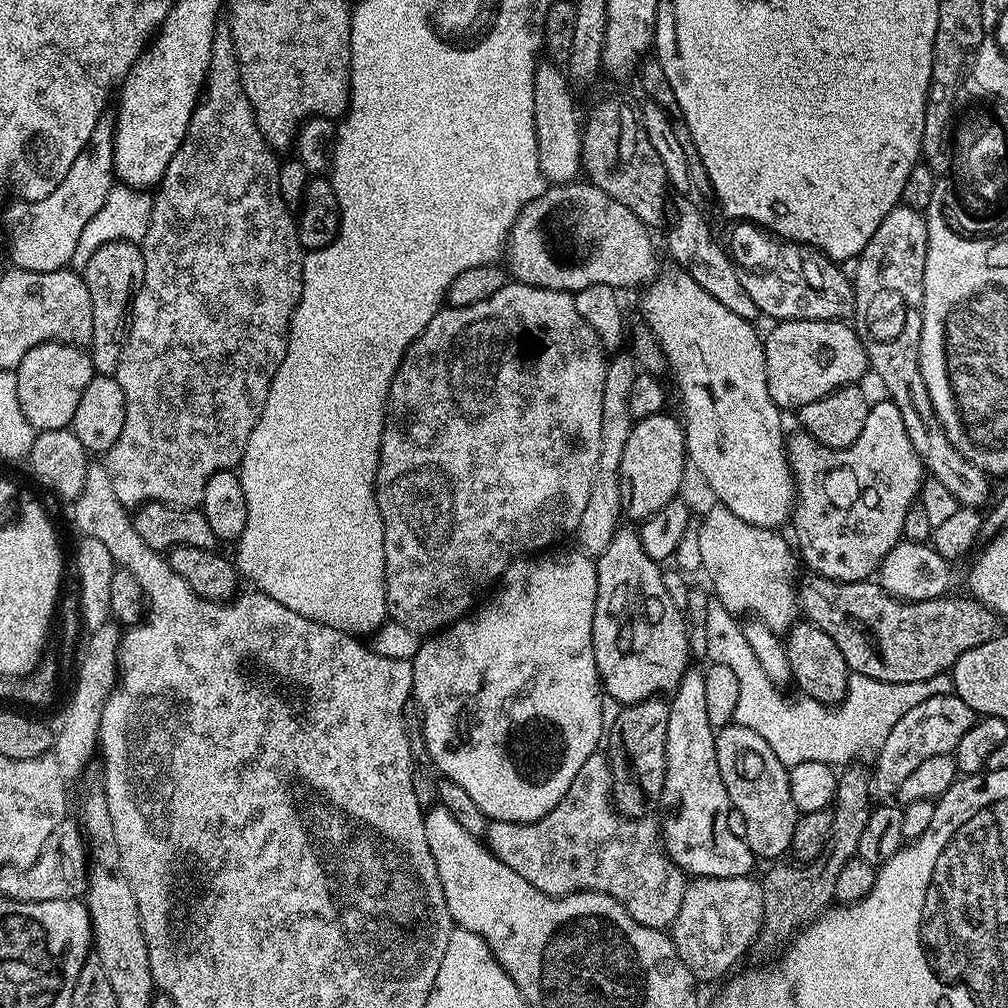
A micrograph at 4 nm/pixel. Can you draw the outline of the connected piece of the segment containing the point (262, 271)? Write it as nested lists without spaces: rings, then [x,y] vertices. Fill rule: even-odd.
[[[217,27],[216,33],[214,34],[214,42],[212,43],[212,61],[208,67],[208,76],[204,79],[203,93],[188,123],[188,129],[184,135],[182,146],[178,146],[178,150],[170,158],[170,166],[166,166],[166,174],[161,178],[152,196],[150,226],[146,230],[146,238],[142,241],[144,281],[142,282],[142,286],[136,289],[134,299],[130,305],[130,323],[126,328],[124,349],[120,355],[118,370],[115,375],[118,386],[122,386],[122,394],[126,398],[126,422],[122,422],[122,434],[118,434],[118,442],[114,442],[114,446],[110,446],[110,450],[106,454],[106,467],[110,474],[110,482],[114,482],[114,494],[118,494],[118,502],[122,502],[125,508],[129,510],[135,510],[141,504],[151,504],[153,502],[170,504],[173,508],[200,508],[202,498],[206,494],[206,482],[210,482],[210,478],[219,472],[239,469],[240,459],[244,457],[244,451],[246,450],[246,442],[250,438],[250,430],[254,430],[254,426],[262,414],[262,406],[266,406],[266,398],[268,397],[268,391],[272,385],[274,374],[278,370],[278,366],[282,366],[282,362],[286,358],[288,328],[292,324],[292,312],[302,298],[302,266],[304,265],[304,253],[306,250],[300,244],[300,239],[296,233],[296,220],[294,219],[293,209],[285,202],[280,193],[280,164],[278,163],[278,159],[276,160],[276,156],[277,153],[264,141],[264,135],[258,130],[256,119],[254,118],[254,110],[242,90],[240,71],[238,70],[238,62],[234,54],[234,46],[232,45],[232,33],[228,31],[227,27]]]

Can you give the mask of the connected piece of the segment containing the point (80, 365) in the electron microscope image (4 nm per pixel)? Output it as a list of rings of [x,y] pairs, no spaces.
[[[56,340],[34,346],[14,371],[18,382],[18,406],[22,406],[26,422],[30,422],[36,432],[69,427],[74,410],[78,410],[78,401],[94,375],[92,357],[83,347],[59,344]]]

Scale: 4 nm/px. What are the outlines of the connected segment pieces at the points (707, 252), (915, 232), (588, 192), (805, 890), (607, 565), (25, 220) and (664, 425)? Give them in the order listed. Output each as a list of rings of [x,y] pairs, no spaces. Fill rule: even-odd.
[[[684,204],[680,208],[680,213],[672,220],[672,225],[668,228],[668,252],[676,262],[675,267],[682,270],[706,294],[718,298],[726,310],[734,310],[738,318],[743,320],[755,321],[758,313],[754,302],[750,299],[750,294],[746,294],[746,286],[742,286],[740,274],[731,258],[728,257],[727,251],[718,241],[712,237],[712,230],[708,226],[708,220],[692,204]]]
[[[897,206],[882,218],[882,226],[874,230],[874,238],[866,242],[854,264],[854,327],[868,355],[869,369],[876,371],[888,391],[887,399],[896,403],[902,422],[906,422],[906,434],[910,434],[910,444],[924,463],[925,473],[931,479],[933,476],[956,499],[957,505],[980,510],[989,503],[989,477],[954,450],[950,438],[940,428],[926,382],[922,382],[918,342],[922,338],[927,241],[928,220],[923,211]]]
[[[587,182],[558,184],[545,187],[538,198],[534,198],[520,211],[520,217],[508,235],[502,260],[509,277],[517,284],[573,294],[586,290],[586,286],[599,284],[617,290],[639,289],[657,275],[656,248],[648,232],[651,232],[649,225],[643,224],[631,208],[622,206],[622,202],[610,198],[610,194],[600,188]]]
[[[852,770],[841,771],[836,781],[836,798],[830,808],[833,825],[824,852],[818,854],[813,861],[797,863],[794,868],[787,868],[786,865],[780,864],[784,862],[773,863],[769,867],[773,868],[765,874],[764,880],[759,881],[764,899],[762,932],[765,937],[768,935],[768,940],[772,944],[783,945],[791,941],[801,928],[811,924],[836,900],[834,882],[838,882],[838,873],[842,870],[842,866],[846,866],[846,862],[857,856],[858,842],[862,838],[866,818],[870,818],[874,807],[874,793],[867,771],[866,773],[848,771]]]
[[[617,527],[610,546],[596,560],[598,590],[594,602],[592,645],[594,662],[600,675],[603,691],[617,700],[617,705],[627,706],[651,700],[661,694],[671,693],[680,685],[684,671],[690,667],[688,660],[688,628],[684,625],[685,613],[666,594],[662,582],[662,568],[657,561],[642,550],[639,531],[635,527]]]
[[[108,114],[100,116],[94,126],[94,134],[90,138],[88,146],[82,150],[82,154],[78,154],[78,158],[74,158],[74,166],[70,166],[70,170],[66,170],[66,178],[62,178],[62,182],[58,182],[58,186],[49,196],[41,200],[16,198],[7,205],[9,208],[4,212],[4,236],[8,239],[8,256],[15,267],[35,272],[53,272],[72,264],[74,246],[78,246],[78,238],[81,237],[82,230],[90,218],[93,218],[94,214],[98,214],[98,210],[102,208],[102,202],[106,202],[108,191],[114,186],[113,131],[113,117]]]
[[[667,411],[654,414],[645,420],[633,423],[630,438],[626,438],[626,451],[622,454],[622,466],[620,467],[620,499],[623,511],[632,522],[643,522],[658,514],[662,506],[666,506],[672,500],[681,495],[680,483],[684,480],[684,468],[686,469],[686,457],[688,447],[684,441],[684,426],[679,419],[668,416]]]

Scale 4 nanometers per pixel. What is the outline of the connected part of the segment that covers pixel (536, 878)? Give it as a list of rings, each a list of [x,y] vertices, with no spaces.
[[[596,751],[586,762],[582,762],[582,770],[574,774],[574,782],[570,790],[538,822],[515,824],[494,820],[484,831],[483,839],[492,855],[498,857],[503,864],[510,866],[530,886],[542,890],[551,896],[568,896],[571,892],[601,892],[614,898],[642,926],[671,929],[674,918],[678,918],[678,910],[682,906],[684,892],[689,886],[686,874],[673,860],[668,859],[662,843],[662,828],[652,821],[651,815],[629,818],[620,815],[612,803],[613,765],[608,765],[609,757],[603,751]]]

